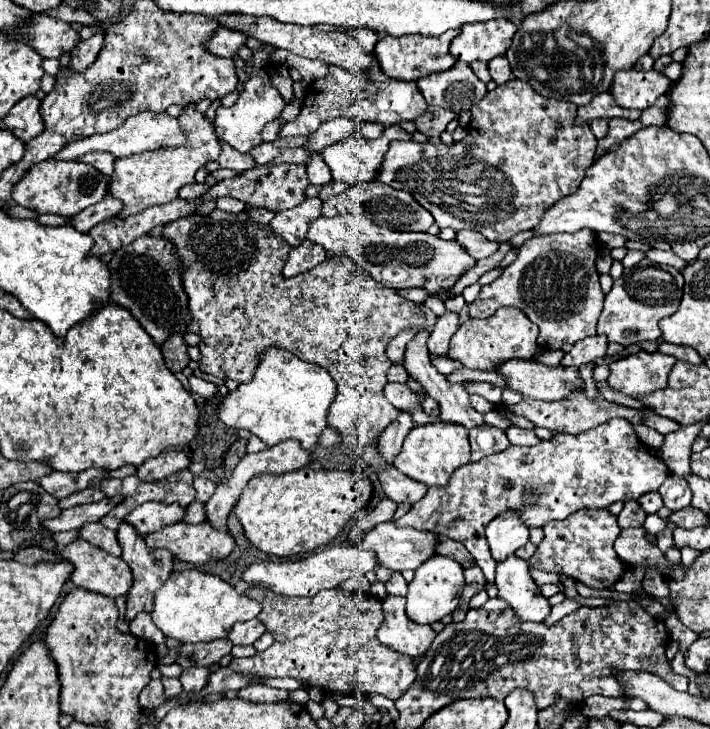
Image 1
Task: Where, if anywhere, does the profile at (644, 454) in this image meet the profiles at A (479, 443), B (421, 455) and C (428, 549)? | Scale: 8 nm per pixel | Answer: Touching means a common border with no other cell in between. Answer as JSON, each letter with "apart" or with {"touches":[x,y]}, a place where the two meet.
{"A":{"touches":[490,454]},"B":{"touches":[450,477]},"C":{"touches":[414,528]}}

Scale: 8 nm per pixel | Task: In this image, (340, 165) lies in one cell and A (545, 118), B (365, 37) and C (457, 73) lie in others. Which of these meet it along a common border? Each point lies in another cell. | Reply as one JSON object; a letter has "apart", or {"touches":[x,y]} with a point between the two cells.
{"A":{"touches":[386,151]},"B":"apart","C":"apart"}

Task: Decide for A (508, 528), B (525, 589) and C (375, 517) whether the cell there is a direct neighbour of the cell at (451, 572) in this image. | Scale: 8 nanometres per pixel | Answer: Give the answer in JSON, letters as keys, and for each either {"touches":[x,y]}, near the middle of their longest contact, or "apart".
{"A":"apart","B":"apart","C":"apart"}

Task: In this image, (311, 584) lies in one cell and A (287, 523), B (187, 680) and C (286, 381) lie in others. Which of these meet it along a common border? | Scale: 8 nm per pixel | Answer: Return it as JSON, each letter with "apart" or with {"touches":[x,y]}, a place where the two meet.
{"A":{"touches":[291,557]},"B":"apart","C":"apart"}

